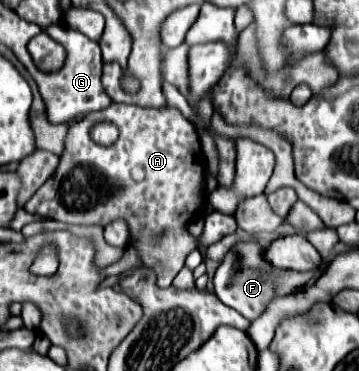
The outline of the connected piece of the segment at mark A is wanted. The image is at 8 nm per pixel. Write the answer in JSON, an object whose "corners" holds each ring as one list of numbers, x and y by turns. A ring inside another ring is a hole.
{"corners":[[112,104,100,114,88,114,70,126,66,150,58,170,50,180,24,204,26,212,50,216,70,224,102,224,114,218,124,218,130,226,130,244,140,250,146,268,156,272,156,284,168,288,174,276,182,270,186,256,196,248,194,236,186,232,186,224,204,216,204,206,198,204,196,190,204,178,204,162,200,140,194,126,176,110,152,110,134,104],[98,122,114,122,120,136,114,144,96,144,90,130],[80,166,90,168,86,190,102,192,98,202,84,204,80,196],[98,174,106,180,100,182]]}

